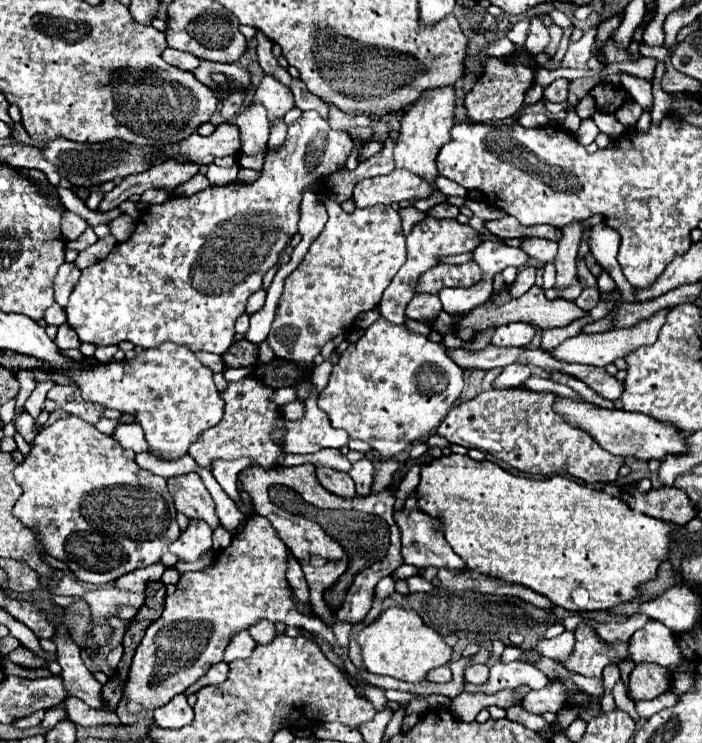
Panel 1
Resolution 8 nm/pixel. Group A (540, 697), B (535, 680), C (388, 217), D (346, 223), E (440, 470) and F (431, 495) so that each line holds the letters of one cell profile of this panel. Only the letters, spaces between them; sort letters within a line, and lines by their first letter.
A
B
C D
E F

